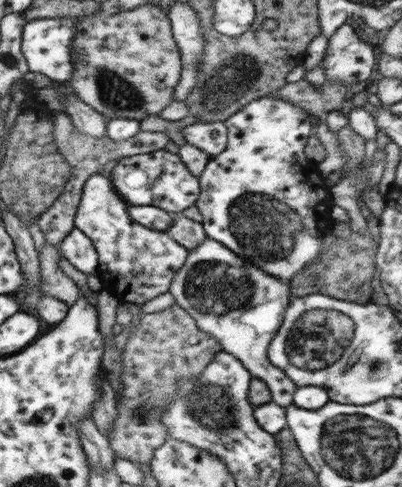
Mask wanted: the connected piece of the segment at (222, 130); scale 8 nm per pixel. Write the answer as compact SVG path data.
M222 121L196 122L181 129L184 139L207 153L210 158L222 153L227 146L227 125Z

